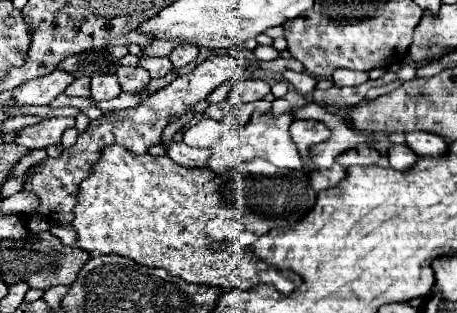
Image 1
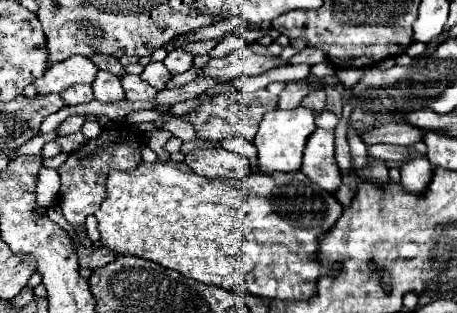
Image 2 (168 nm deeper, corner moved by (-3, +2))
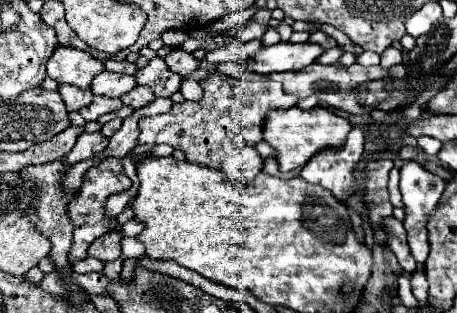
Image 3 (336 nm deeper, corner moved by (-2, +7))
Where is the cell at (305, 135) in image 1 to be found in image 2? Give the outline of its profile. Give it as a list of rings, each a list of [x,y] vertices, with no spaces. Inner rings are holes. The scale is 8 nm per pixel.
[[[317,128],[311,138],[307,138],[307,146],[303,152],[301,172],[307,174],[315,184],[323,190],[335,192],[341,184],[341,174],[335,162],[335,132]]]

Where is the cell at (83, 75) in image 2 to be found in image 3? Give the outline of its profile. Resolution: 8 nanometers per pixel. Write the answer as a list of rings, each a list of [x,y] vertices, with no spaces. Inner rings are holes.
[[[56,47],[56,53],[48,59],[48,77],[58,83],[70,83],[80,89],[90,89],[92,79],[104,71],[104,63],[94,59],[88,51],[72,47]]]

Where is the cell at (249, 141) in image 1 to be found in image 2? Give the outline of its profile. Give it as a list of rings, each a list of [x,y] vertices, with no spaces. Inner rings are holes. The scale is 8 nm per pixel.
[[[295,108],[295,110],[273,110],[267,112],[259,124],[259,132],[253,140],[257,148],[257,164],[259,172],[297,172],[301,168],[301,156],[309,134],[315,130],[313,112],[309,108]]]

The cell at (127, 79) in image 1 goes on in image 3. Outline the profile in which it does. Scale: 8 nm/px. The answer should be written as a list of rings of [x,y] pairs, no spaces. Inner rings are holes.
[[[136,85],[130,93],[122,95],[120,101],[132,109],[140,109],[140,107],[146,107],[154,101],[154,93],[150,93],[150,89],[144,89],[140,85]]]

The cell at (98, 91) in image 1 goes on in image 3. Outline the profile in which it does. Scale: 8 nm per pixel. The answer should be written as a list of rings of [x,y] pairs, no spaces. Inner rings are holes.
[[[100,73],[94,83],[92,83],[92,93],[94,95],[104,95],[104,97],[122,97],[136,85],[134,75],[124,75],[124,73]]]

